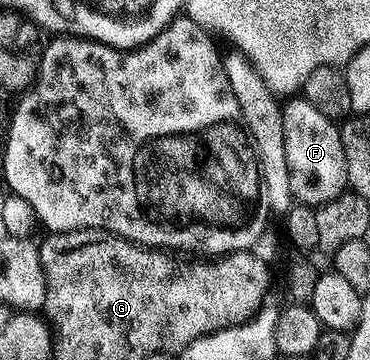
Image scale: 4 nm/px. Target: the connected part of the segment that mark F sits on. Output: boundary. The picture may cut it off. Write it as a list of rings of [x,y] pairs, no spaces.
[[[302,98],[288,99],[282,109],[285,162],[289,166],[292,197],[298,203],[318,206],[343,195],[348,183],[340,125],[325,118],[325,114],[318,112],[314,106],[309,106],[309,102]]]

